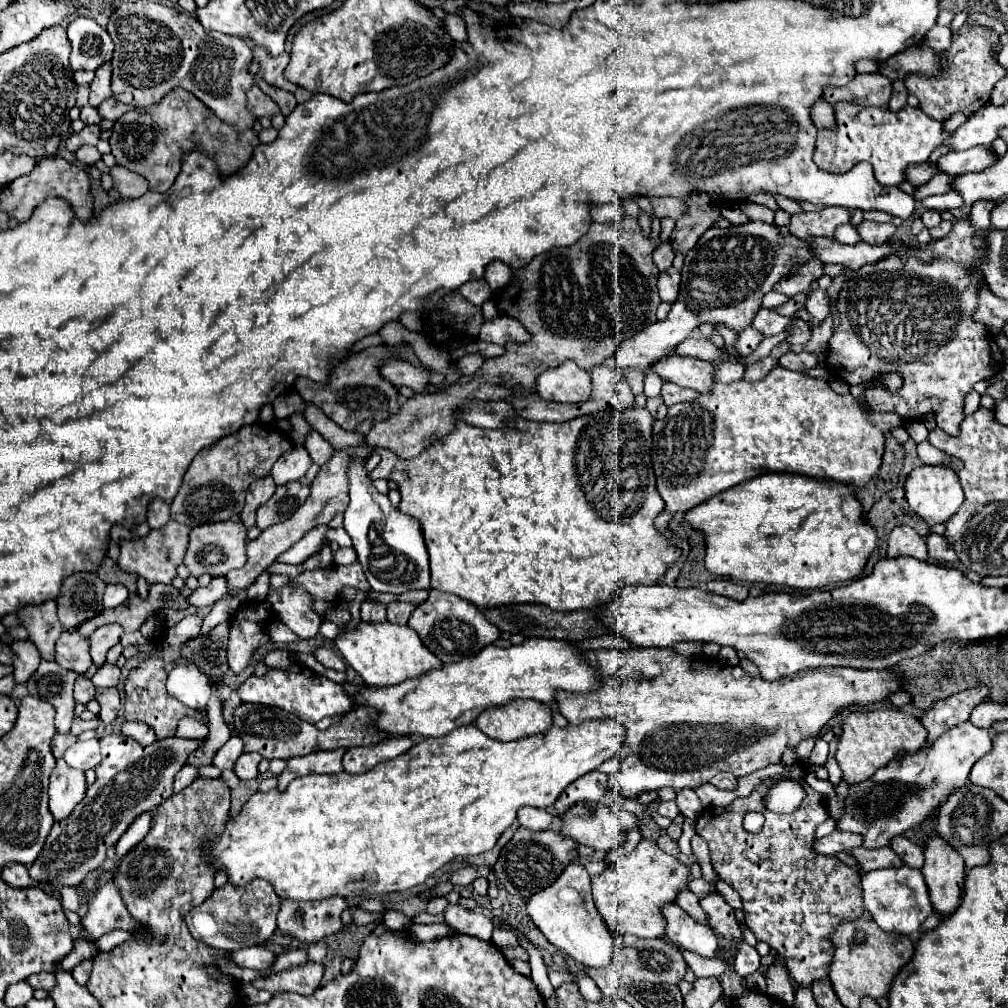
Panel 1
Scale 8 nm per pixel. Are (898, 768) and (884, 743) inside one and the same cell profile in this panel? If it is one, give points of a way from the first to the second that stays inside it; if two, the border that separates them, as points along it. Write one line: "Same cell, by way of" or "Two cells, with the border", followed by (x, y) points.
Two cells, with the border (850, 785), (871, 778), (876, 773), (876, 770), (889, 764), (901, 751), (916, 752), (916, 750), (927, 745)

